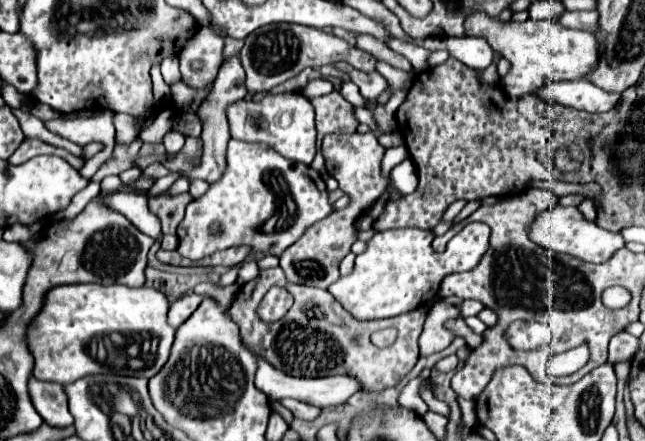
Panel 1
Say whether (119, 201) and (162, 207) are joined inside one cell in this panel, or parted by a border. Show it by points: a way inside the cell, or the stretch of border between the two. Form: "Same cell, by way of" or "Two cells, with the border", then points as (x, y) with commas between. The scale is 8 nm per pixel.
Two cells, with the border (149, 199), (148, 209), (151, 210), (151, 212), (156, 217), (159, 217), (162, 235)

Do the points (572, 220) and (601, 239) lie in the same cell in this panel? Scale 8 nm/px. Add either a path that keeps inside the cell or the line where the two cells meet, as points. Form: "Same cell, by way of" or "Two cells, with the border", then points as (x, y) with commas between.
Same cell, by way of (588, 232)

